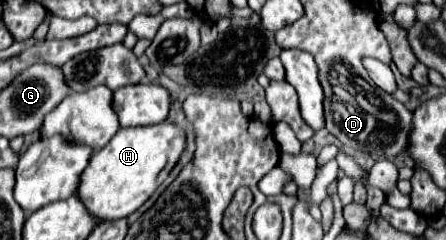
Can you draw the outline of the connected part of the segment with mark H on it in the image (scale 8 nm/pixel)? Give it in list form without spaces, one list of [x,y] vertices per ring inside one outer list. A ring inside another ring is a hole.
[[[165,120],[153,126],[119,128],[113,140],[91,156],[89,166],[81,174],[79,198],[101,220],[117,220],[133,214],[145,204],[159,184],[167,178],[185,150],[185,132]]]

